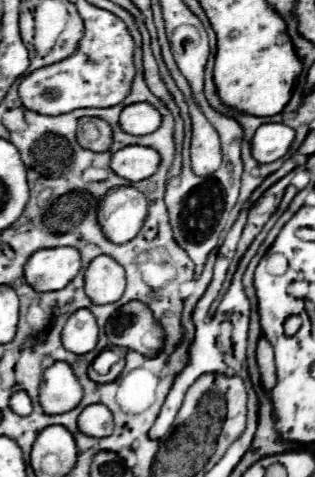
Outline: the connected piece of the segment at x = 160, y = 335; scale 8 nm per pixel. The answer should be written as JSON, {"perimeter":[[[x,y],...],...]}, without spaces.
{"perimeter":[[[130,300],[120,306],[104,330],[114,346],[134,350],[148,358],[154,358],[164,348],[164,328],[140,300]]]}

